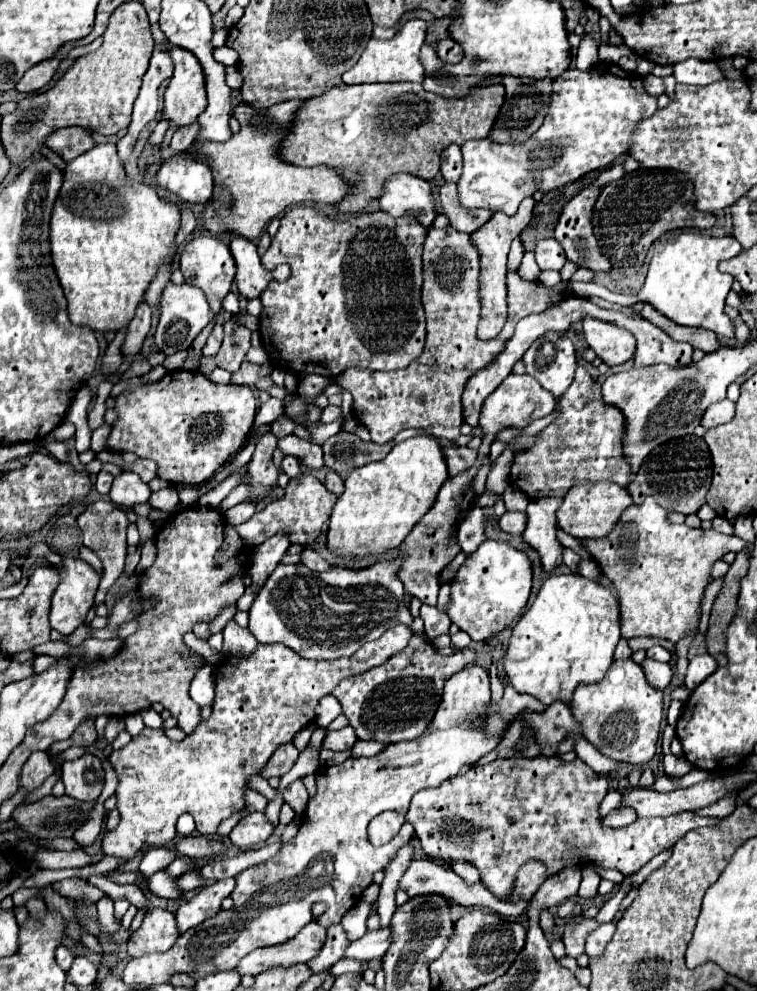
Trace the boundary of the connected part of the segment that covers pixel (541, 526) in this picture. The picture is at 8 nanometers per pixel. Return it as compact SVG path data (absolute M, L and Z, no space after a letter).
M543 497L535 499L527 507L527 529L523 533L525 541L539 553L543 569L553 571L563 563L563 545L557 539L557 509L563 497Z

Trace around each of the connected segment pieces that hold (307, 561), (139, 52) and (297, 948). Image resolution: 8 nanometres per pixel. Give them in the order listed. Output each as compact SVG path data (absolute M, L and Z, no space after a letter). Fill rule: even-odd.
M303 551L303 553L301 553L301 563L303 563L305 567L309 567L311 571L325 571L325 569L331 567L329 563L325 563L325 561L319 557L317 551Z
M135 1L119 5L97 51L79 57L53 89L17 101L17 109L1 119L1 141L11 165L17 167L25 159L31 159L45 145L45 139L63 127L83 127L99 135L115 135L127 129L151 51L153 37L143 5Z
M311 921L307 927L303 927L297 933L295 939L283 945L257 949L251 955L243 957L243 961L235 971L239 971L241 975L259 975L273 967L291 967L297 963L307 963L321 951L325 937L327 937L327 929Z

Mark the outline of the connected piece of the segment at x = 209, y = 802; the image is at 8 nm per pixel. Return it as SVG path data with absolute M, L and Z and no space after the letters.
M397 625L387 629L379 639L363 645L355 655L341 657L335 661L313 661L301 659L291 649L283 645L259 645L251 657L227 657L217 667L217 697L213 705L211 717L197 725L195 733L187 735L181 743L167 739L165 731L143 729L141 735L133 737L123 749L111 751L109 763L113 765L119 785L115 791L117 809L121 813L121 821L115 831L103 835L103 851L105 855L133 859L133 855L145 847L163 847L171 843L171 833L175 821L181 813L193 813L197 819L199 833L215 833L219 823L231 817L235 811L245 807L245 789L247 777L259 775L263 765L267 765L273 751L289 743L303 727L307 727L315 719L315 707L321 697L329 695L341 679L365 673L367 669L385 663L391 655L399 653L407 641L411 639L411 629L405 625Z

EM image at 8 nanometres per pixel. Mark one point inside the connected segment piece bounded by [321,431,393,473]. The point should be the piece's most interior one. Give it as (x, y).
(344, 452)

